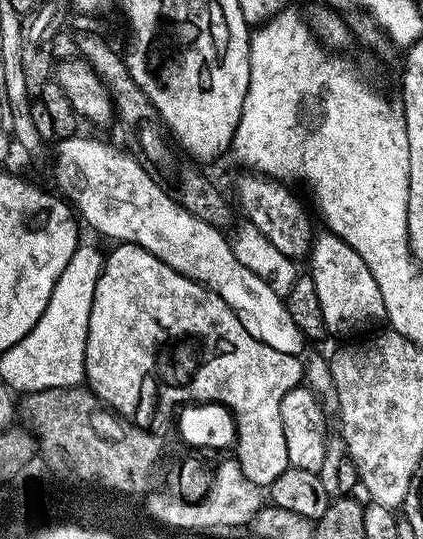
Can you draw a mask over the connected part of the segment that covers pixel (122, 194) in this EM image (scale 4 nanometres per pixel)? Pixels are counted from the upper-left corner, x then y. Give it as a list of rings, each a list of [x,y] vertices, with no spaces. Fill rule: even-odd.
[[[82,136],[64,137],[57,142],[58,146],[54,149],[53,180],[65,186],[66,192],[62,197],[73,205],[77,216],[85,224],[87,221],[100,236],[111,237],[111,242],[144,247],[144,251],[156,255],[156,259],[168,263],[168,267],[180,271],[180,275],[199,281],[204,287],[220,295],[220,299],[224,299],[224,303],[232,307],[240,323],[244,323],[248,335],[260,339],[260,343],[268,343],[268,347],[276,347],[276,351],[281,353],[298,355],[303,352],[301,349],[308,345],[308,338],[302,334],[300,327],[296,327],[296,323],[292,323],[292,315],[288,315],[285,300],[278,297],[276,291],[272,291],[272,287],[268,287],[268,283],[260,279],[260,275],[256,275],[248,267],[244,267],[240,259],[236,259],[231,242],[228,237],[226,241],[227,234],[223,230],[204,223],[204,219],[196,219],[196,215],[180,207],[180,203],[173,201],[160,187],[156,187],[148,171],[144,171],[140,162],[125,148],[117,149],[116,146],[105,145],[94,137]]]

